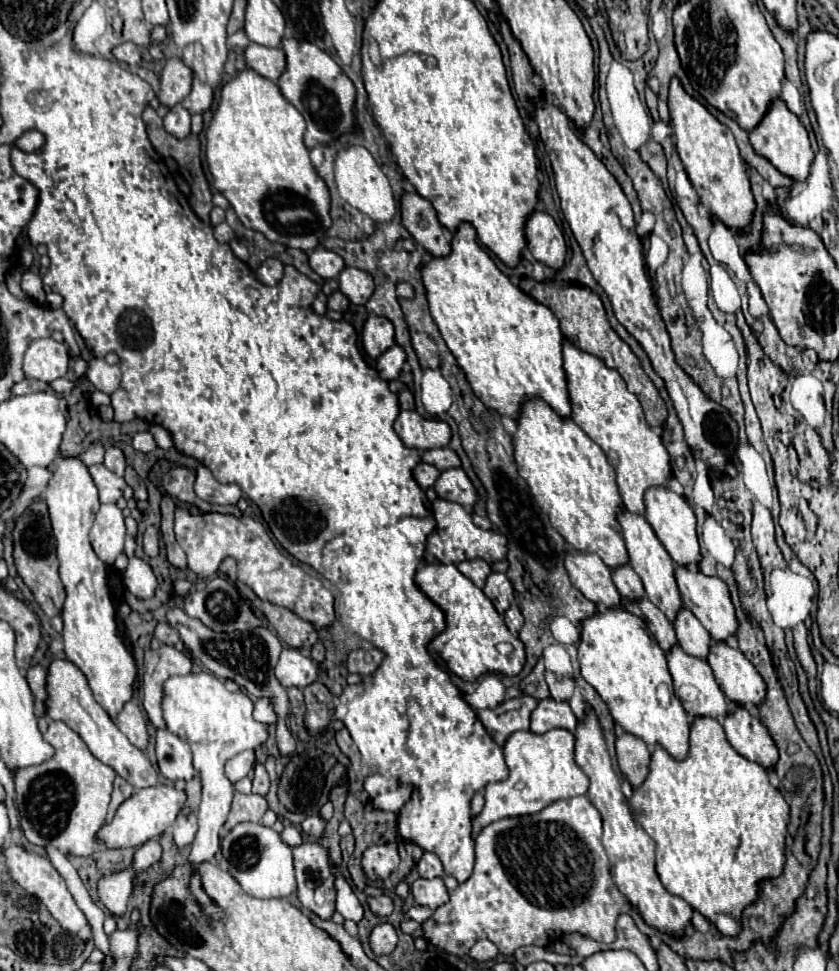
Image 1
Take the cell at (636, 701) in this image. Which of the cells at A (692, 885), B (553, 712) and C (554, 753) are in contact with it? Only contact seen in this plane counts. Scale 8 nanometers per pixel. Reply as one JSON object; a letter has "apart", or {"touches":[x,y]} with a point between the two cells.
{"A":{"touches":[669,752]},"B":"apart","C":"apart"}

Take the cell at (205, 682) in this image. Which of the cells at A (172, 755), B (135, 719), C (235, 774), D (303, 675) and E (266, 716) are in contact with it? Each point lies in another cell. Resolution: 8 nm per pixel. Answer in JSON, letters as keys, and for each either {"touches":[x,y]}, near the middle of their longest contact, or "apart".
{"A":{"touches":[187,745]},"B":"apart","C":{"touches":[239,752]},"D":"apart","E":{"touches":[256,719]}}

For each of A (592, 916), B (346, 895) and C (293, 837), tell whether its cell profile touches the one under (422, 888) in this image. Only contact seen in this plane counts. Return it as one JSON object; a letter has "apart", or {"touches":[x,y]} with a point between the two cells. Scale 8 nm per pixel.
{"A":{"touches":[444,903]},"B":"apart","C":"apart"}

